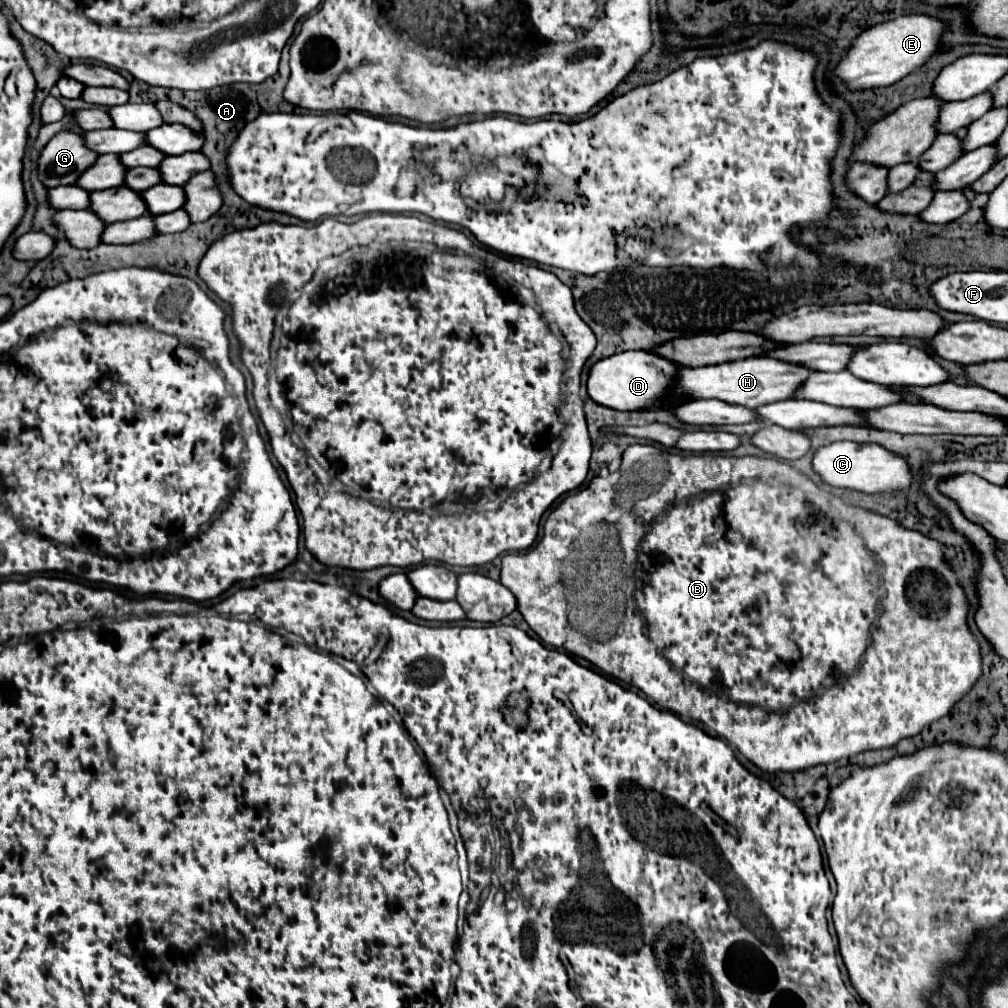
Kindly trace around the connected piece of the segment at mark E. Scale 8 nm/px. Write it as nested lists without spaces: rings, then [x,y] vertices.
[[[906,15],[894,21],[886,21],[874,25],[856,37],[850,45],[846,55],[834,69],[834,75],[850,89],[850,91],[864,91],[892,85],[912,73],[916,67],[922,67],[934,53],[938,37],[942,35],[944,25],[926,15]]]

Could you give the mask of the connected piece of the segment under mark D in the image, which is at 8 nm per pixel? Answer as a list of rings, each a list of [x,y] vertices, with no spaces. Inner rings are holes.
[[[624,351],[608,359],[600,359],[590,367],[588,375],[588,395],[598,405],[620,409],[620,411],[638,411],[652,407],[660,401],[672,387],[672,379],[678,373],[678,365],[658,357],[650,351]]]

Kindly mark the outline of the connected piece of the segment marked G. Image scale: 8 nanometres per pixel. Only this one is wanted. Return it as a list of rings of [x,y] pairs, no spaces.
[[[62,131],[54,135],[38,157],[38,179],[46,189],[58,185],[74,185],[98,155],[84,147],[82,135]]]

